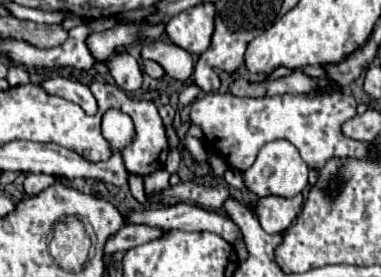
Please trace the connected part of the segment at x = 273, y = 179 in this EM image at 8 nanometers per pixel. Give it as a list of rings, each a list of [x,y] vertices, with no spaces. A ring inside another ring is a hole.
[[[274,140],[260,150],[256,162],[244,172],[244,180],[246,180],[246,188],[256,196],[276,194],[276,196],[292,198],[308,186],[308,164],[302,160],[296,146],[292,146],[288,140]]]

